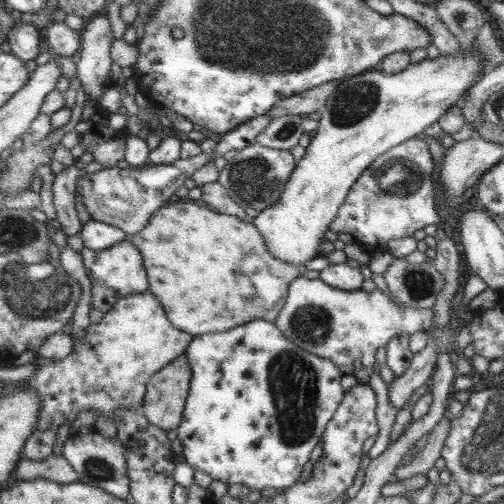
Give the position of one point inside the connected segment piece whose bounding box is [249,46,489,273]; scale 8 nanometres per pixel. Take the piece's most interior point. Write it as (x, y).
(373, 112)

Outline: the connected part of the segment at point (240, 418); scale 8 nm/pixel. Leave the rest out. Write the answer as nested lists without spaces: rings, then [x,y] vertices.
[[[252,320],[248,324],[241,324],[227,331],[195,336],[190,341],[185,355],[191,368],[192,377],[189,384],[189,393],[186,397],[185,409],[182,413],[182,421],[180,421],[177,428],[177,439],[184,447],[181,460],[194,468],[195,472],[201,471],[208,474],[212,481],[219,481],[227,485],[242,484],[242,486],[250,488],[251,491],[261,491],[264,488],[288,489],[298,482],[304,465],[310,461],[311,452],[321,442],[321,435],[344,396],[345,390],[340,385],[340,379],[343,376],[340,367],[329,357],[318,356],[296,346],[284,336],[284,333],[274,323],[267,320]]]

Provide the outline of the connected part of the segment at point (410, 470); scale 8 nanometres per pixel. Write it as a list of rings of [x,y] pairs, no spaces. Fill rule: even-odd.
[[[447,414],[437,422],[428,436],[426,446],[420,450],[409,464],[397,467],[393,477],[396,479],[410,479],[418,474],[433,475],[434,465],[441,458],[441,451],[450,430],[450,419]]]

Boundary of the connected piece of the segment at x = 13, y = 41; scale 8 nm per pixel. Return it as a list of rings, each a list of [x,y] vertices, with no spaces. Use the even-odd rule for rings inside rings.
[[[15,24],[8,32],[7,42],[11,53],[25,62],[33,62],[42,52],[40,47],[40,34],[33,24]]]

